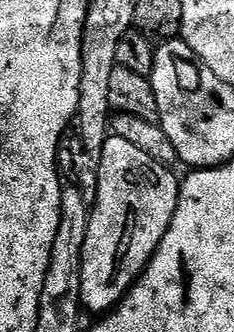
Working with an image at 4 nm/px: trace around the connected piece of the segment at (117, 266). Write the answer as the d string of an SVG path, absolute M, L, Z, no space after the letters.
M114 136L108 137L104 144L97 169L99 187L95 190L95 202L93 200L91 219L85 236L79 300L86 313L88 310L94 316L103 316L114 310L116 304L131 291L131 287L143 275L143 269L157 252L165 232L169 232L169 224L177 212L181 182L178 177L175 179L174 169L163 166L127 140Z

